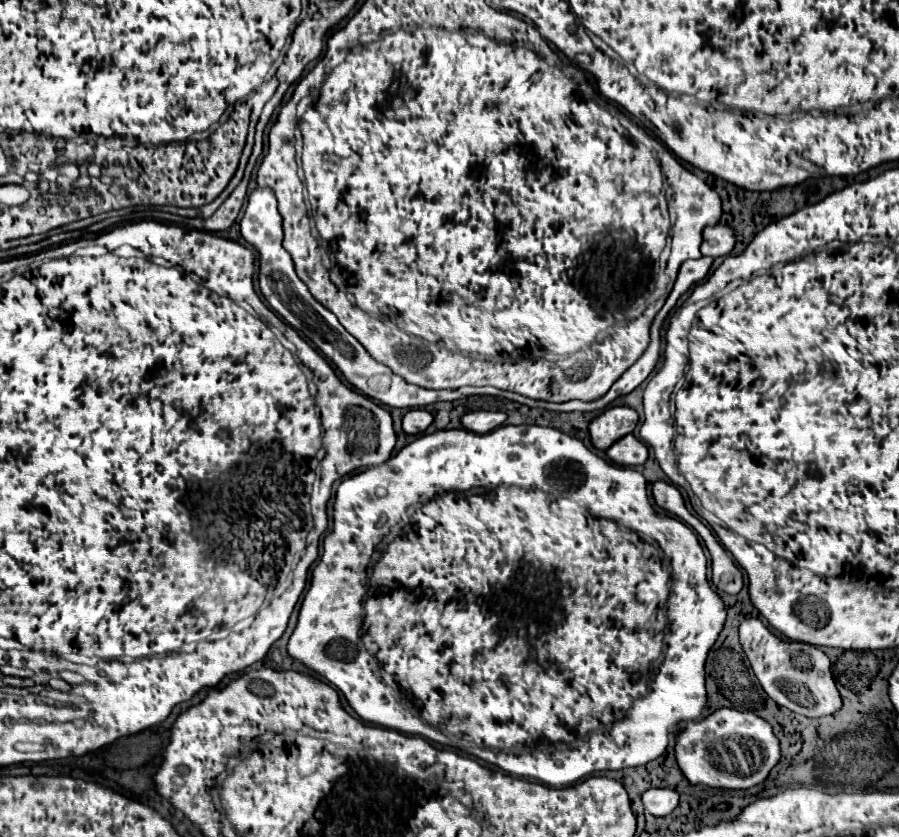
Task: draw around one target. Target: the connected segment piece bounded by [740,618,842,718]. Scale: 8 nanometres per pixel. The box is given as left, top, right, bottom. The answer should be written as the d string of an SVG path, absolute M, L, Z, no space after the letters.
M746 618L740 624L740 644L758 682L776 704L806 718L830 716L842 708L842 698L830 672L830 660L820 648L782 640L780 636L772 634L760 618Z

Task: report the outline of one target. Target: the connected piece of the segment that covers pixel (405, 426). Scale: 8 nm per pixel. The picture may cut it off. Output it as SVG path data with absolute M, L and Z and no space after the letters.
M408 410L402 418L402 430L406 434L422 434L432 424L432 414L426 410Z

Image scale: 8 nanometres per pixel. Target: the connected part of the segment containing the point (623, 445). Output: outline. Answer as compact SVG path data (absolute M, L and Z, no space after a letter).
M632 434L620 438L618 442L614 442L608 450L606 450L608 458L614 464L624 464L624 466L640 466L646 462L648 458L648 448L634 438Z

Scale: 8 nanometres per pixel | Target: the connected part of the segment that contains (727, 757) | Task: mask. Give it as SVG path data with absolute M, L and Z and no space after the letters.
M724 706L724 708L716 708L712 714L708 714L706 718L698 720L698 722L688 722L676 734L674 752L676 752L676 762L682 770L682 774L690 780L690 784L704 784L704 786L712 786L712 788L740 790L740 788L756 786L756 784L766 780L770 770L780 760L780 740L774 736L772 726L764 718L760 718L752 712L742 712L742 710Z

